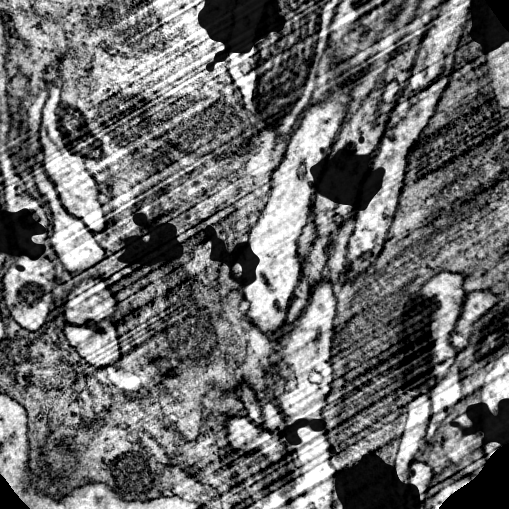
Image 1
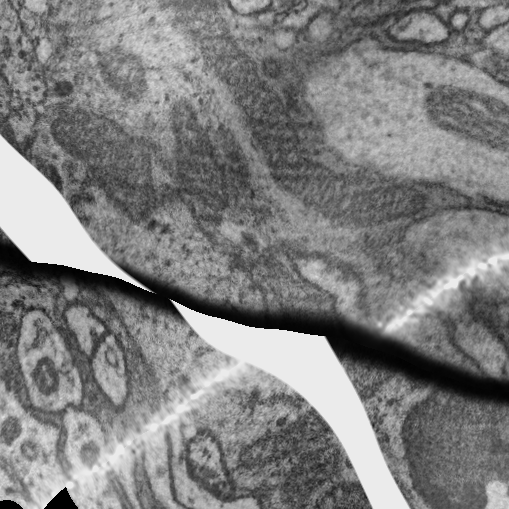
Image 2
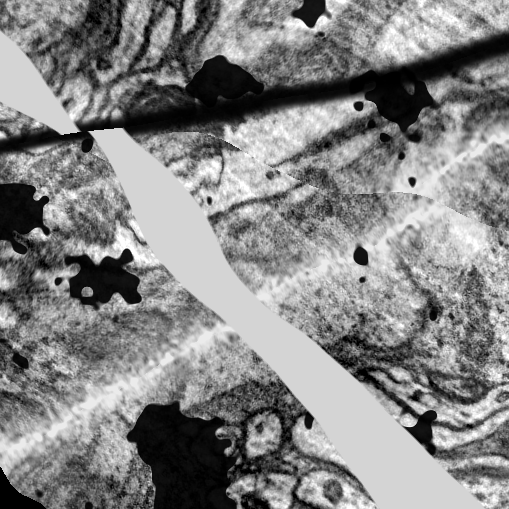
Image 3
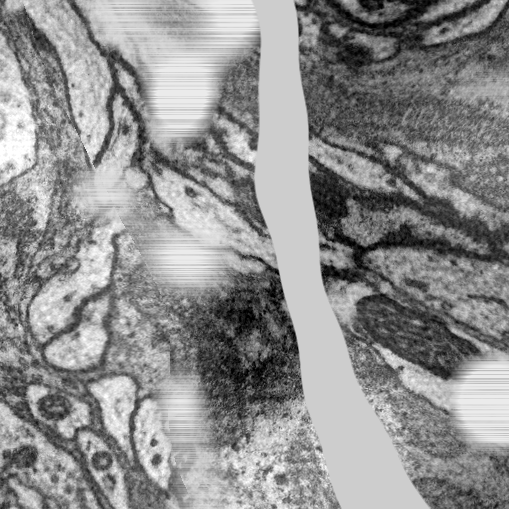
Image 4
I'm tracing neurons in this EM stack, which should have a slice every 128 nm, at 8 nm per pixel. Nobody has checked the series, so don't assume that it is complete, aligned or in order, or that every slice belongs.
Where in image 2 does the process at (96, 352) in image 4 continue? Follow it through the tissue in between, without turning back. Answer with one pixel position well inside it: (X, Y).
(113, 379)

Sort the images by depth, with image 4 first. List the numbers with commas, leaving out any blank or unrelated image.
4, 1, 3, 2

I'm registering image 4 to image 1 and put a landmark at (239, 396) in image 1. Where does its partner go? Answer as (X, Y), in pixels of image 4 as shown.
(115, 149)

